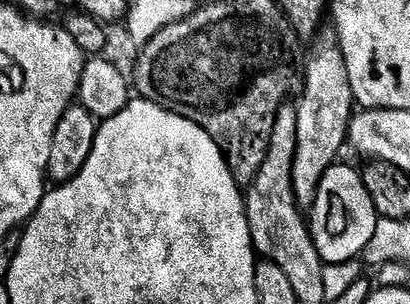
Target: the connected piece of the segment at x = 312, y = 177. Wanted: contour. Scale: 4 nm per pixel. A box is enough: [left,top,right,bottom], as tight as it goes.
[293,25,355,209]

